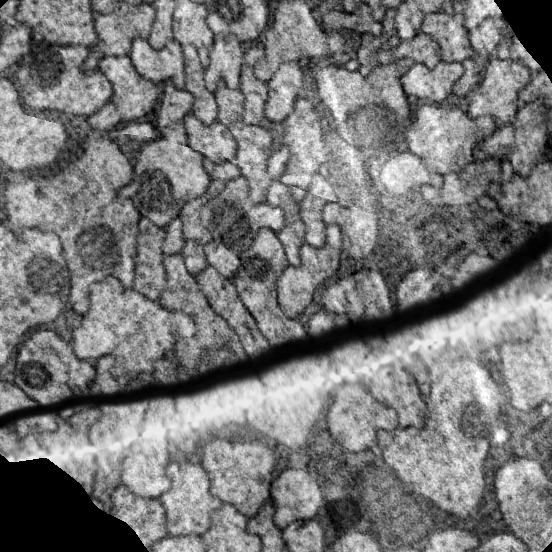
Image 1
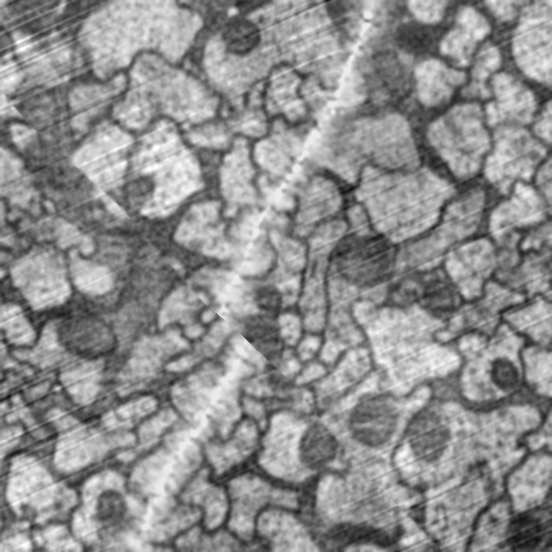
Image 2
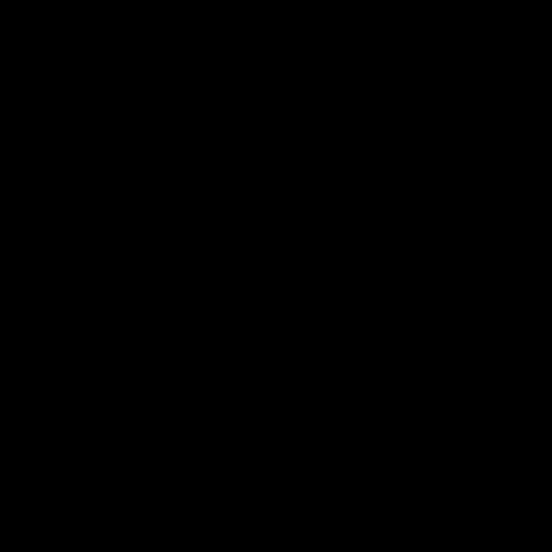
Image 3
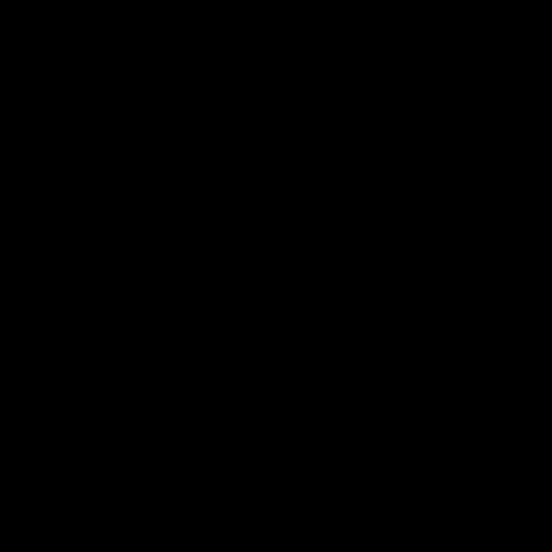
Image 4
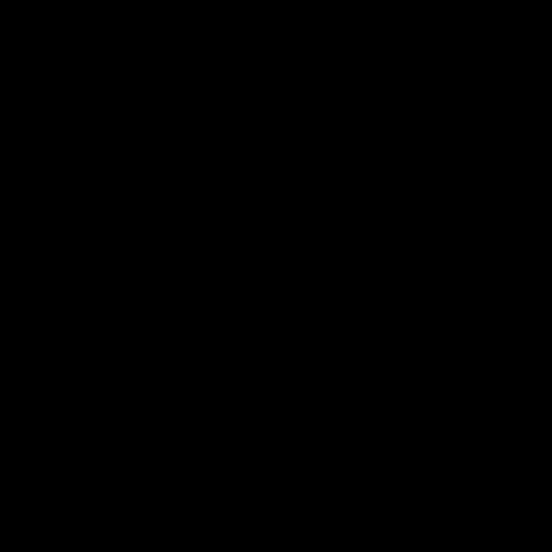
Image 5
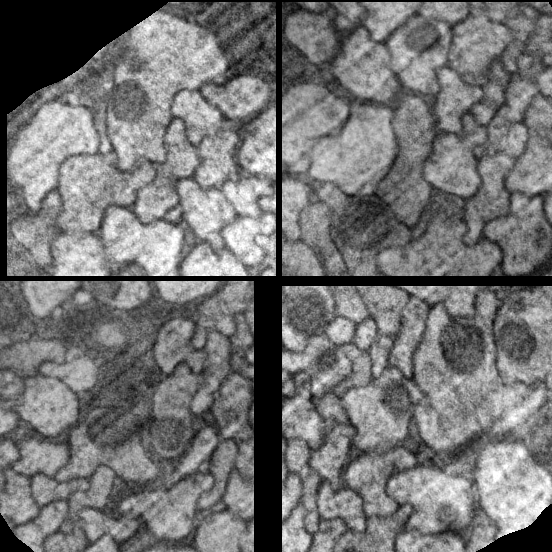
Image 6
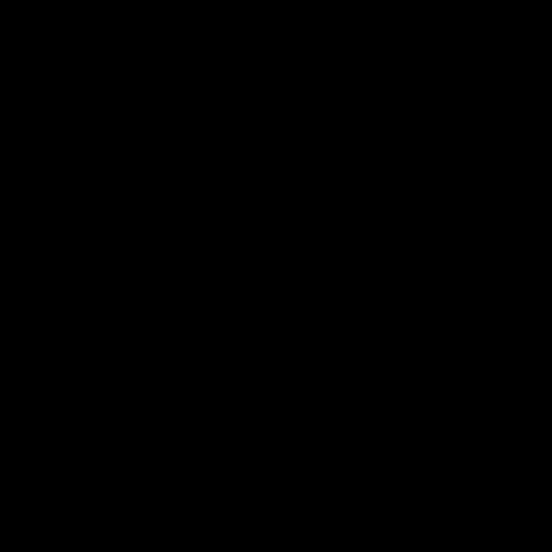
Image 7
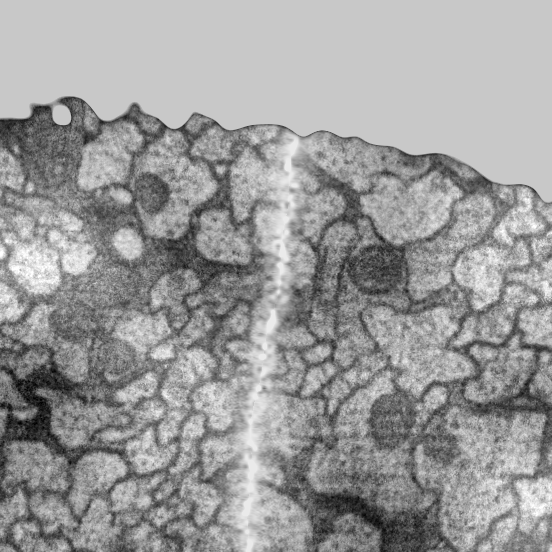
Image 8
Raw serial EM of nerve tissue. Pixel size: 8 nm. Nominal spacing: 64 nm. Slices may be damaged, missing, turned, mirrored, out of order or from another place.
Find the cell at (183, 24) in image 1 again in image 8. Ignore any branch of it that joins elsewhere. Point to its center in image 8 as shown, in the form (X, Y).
(134, 493)

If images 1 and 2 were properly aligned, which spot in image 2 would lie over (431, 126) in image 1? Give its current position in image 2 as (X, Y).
(41, 293)

